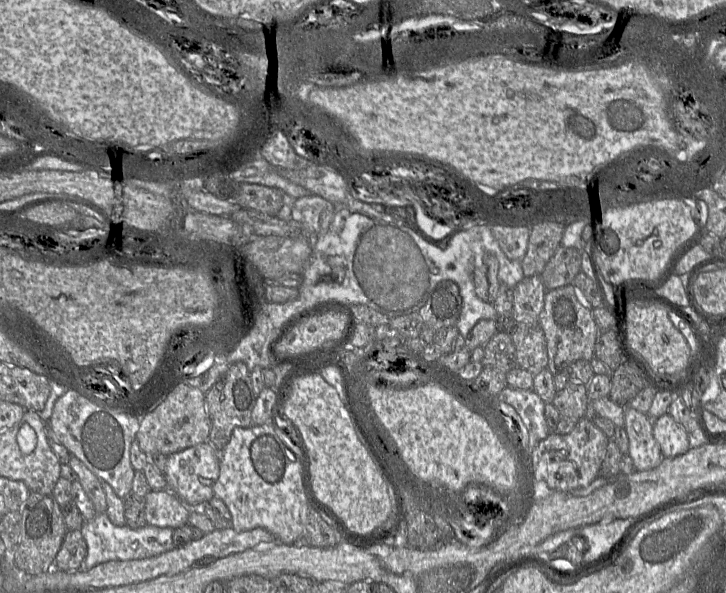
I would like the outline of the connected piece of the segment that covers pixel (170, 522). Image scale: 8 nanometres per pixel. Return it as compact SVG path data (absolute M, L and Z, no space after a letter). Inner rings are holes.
M168 488L147 493L144 508L146 524L169 528L188 524L189 507Z

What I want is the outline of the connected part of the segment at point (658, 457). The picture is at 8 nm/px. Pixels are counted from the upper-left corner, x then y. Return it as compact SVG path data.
M630 405L624 407L624 428L629 439L626 455L635 471L646 471L657 467L663 460L660 447L654 437L654 420Z

